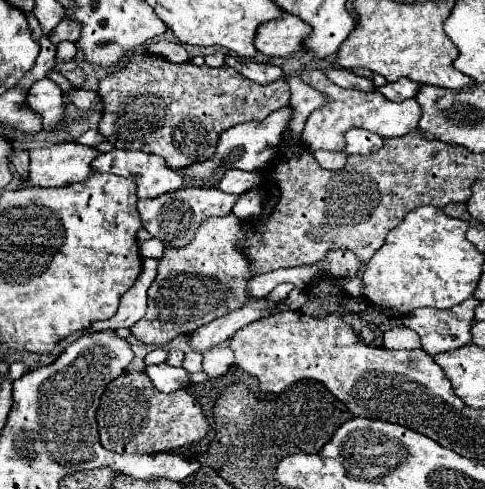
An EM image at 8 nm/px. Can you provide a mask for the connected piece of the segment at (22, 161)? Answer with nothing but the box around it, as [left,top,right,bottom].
[10,150,28,178]

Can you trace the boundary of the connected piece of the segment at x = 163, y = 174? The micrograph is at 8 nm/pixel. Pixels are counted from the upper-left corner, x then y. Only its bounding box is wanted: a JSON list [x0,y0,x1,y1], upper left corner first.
[90,150,184,198]

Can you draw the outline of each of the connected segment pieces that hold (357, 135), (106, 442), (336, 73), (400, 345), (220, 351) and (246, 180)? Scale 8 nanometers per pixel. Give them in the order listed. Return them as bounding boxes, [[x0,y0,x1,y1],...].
[[342,128,384,156],[98,372,208,454],[324,68,376,90],[384,326,420,350],[202,346,234,378],[216,170,262,194]]

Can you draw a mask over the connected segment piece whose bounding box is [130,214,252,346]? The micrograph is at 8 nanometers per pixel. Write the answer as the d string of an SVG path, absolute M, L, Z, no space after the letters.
M228 214L224 218L204 220L202 226L196 230L196 236L190 242L190 246L184 246L180 250L166 250L158 262L156 278L148 288L148 312L144 314L142 320L138 320L130 328L132 336L144 344L162 346L180 334L188 334L236 308L242 308L244 302L248 300L248 294L244 292L244 288L252 276L248 272L248 262L244 252L238 250L238 240L244 240L240 220L234 214Z

